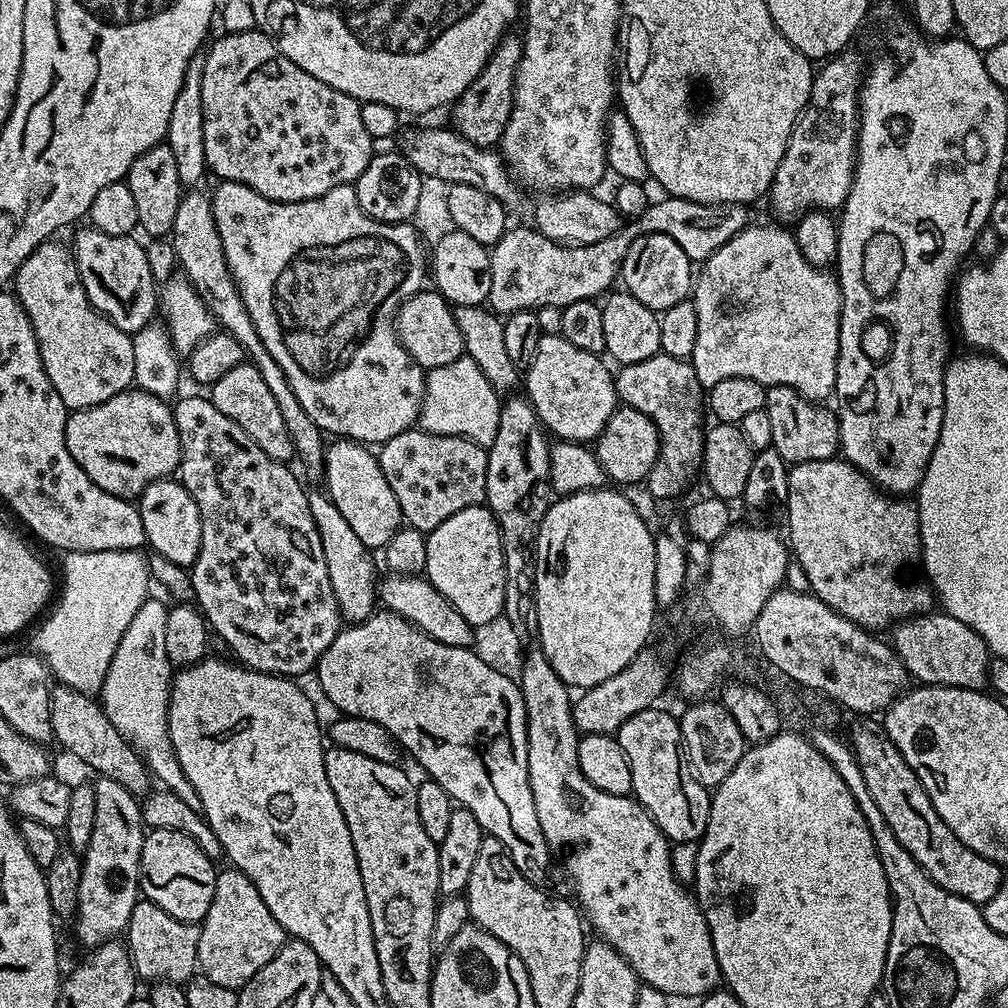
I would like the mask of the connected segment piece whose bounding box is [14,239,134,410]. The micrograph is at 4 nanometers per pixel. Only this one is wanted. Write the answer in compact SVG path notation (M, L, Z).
M55 239L46 240L44 244L22 262L14 277L14 295L26 310L30 322L34 326L34 334L38 338L38 350L42 354L42 366L46 366L46 374L50 374L50 382L54 382L54 390L62 398L62 402L70 410L98 406L119 392L127 392L134 384L134 346L129 333L118 330L114 322L110 322L90 302L86 290L82 286L82 278L78 274L76 258L72 255L67 243L56 244Z

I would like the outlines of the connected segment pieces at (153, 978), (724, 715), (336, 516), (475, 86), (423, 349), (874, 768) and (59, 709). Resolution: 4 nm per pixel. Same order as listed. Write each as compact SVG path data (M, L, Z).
M139 899L134 906L134 914L130 914L130 922L126 929L126 943L128 953L132 956L132 965L136 968L136 975L141 981L159 982L165 980L170 984L187 985L187 980L198 972L198 938L200 929L195 924L187 924L162 910L149 900Z
M700 698L685 710L679 717L680 737L684 740L686 759L700 779L701 784L714 790L738 766L742 754L746 751L746 741L742 738L742 730L738 730L738 722L730 718L726 706L716 698Z
M319 491L308 492L308 505L310 506L310 514L314 518L314 526L318 526L322 554L326 554L326 570L330 570L330 586L334 586L334 598L340 607L341 621L348 624L360 624L367 616L372 615L378 604L378 575L376 576L376 564L372 561L374 552L359 540L358 534L354 534L354 529L346 523L346 518L342 518L342 513L338 510L338 506L334 506L327 491Z
M506 34L492 51L482 74L474 78L471 86L460 95L460 99L451 105L451 127L460 136L474 146L495 149L499 145L502 134L506 130L506 122L510 122L510 110L514 102L514 82L516 81L516 64L524 53L524 42L519 35Z
M435 290L415 292L409 300L403 301L399 307L396 318L394 318L396 336L402 342L408 355L421 368L427 370L438 366L450 366L450 362L465 355L462 330L458 330L453 305L449 304L439 292Z
M856 718L848 728L847 743L856 755L858 766L862 770L862 778L866 778L866 790L874 798L878 810L882 810L886 822L890 822L890 830L894 830L894 838L902 842L902 846L922 866L922 870L942 890L950 890L950 894L958 894L958 898L966 898L975 904L984 905L998 894L1000 883L1005 873L1000 865L982 858L970 846L966 846L942 822L942 818L934 810L934 802L930 802L930 794L918 782L914 770L902 758L898 746L890 742L884 732L883 723L876 718Z
M56 686L52 689L52 734L55 743L60 743L72 756L77 756L88 768L93 768L105 780L113 780L137 798L148 796L154 784L144 761L114 730L110 718L89 693L74 688Z

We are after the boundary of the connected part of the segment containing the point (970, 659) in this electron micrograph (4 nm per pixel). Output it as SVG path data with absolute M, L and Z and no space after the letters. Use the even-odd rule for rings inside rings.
M932 610L927 614L910 616L907 620L899 621L891 629L890 643L896 649L898 658L906 666L909 677L924 686L937 688L974 688L983 689L988 683L988 661L990 653L986 642L966 622L958 622L958 618L949 616L943 610Z

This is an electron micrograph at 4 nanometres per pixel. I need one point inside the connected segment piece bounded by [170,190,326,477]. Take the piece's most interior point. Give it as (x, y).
(194, 238)

